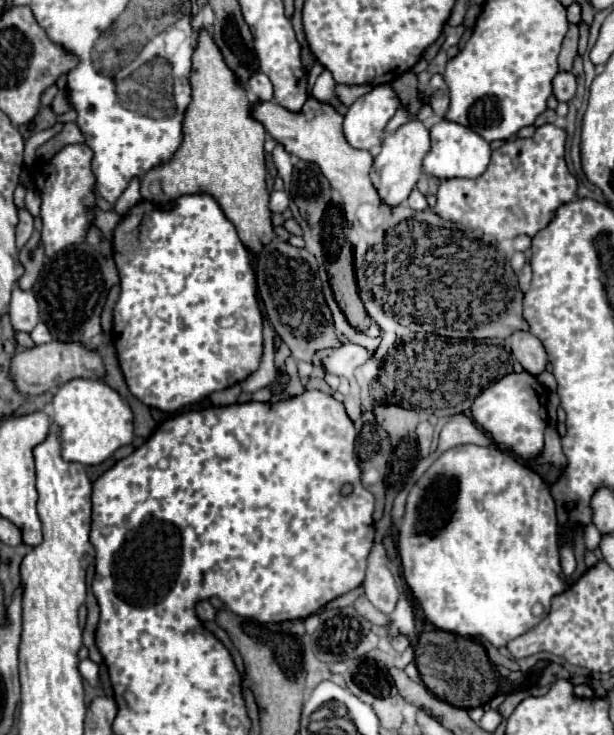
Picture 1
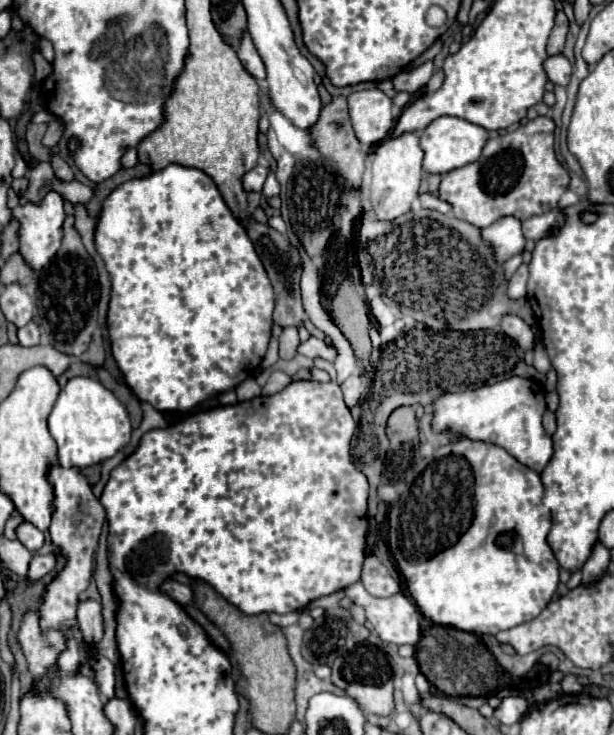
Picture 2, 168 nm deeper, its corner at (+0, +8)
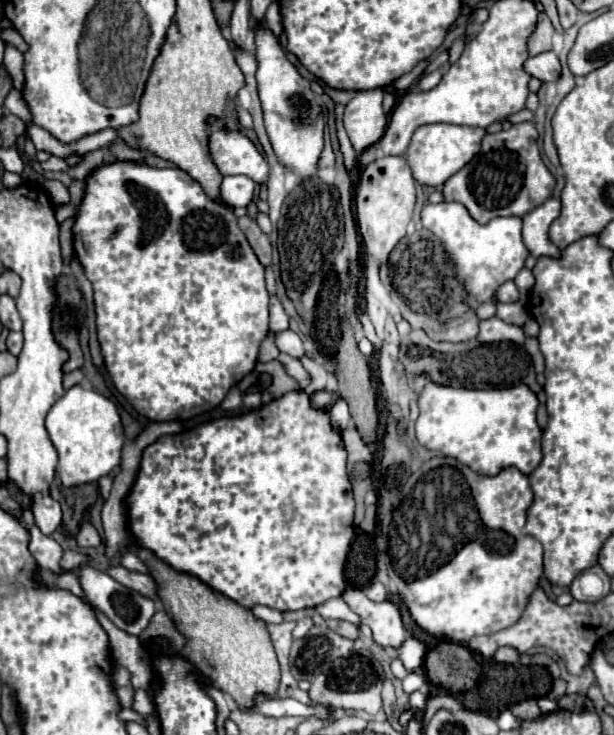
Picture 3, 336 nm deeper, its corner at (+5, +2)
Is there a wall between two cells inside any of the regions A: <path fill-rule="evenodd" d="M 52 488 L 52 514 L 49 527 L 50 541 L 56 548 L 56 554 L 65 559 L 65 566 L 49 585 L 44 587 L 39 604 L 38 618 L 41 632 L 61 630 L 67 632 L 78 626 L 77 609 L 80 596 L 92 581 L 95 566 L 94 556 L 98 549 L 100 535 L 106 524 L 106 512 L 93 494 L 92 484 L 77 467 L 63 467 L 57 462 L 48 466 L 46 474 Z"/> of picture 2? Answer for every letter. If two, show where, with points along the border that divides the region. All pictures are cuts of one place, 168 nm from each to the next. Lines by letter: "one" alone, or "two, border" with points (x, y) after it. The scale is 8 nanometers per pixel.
A: one

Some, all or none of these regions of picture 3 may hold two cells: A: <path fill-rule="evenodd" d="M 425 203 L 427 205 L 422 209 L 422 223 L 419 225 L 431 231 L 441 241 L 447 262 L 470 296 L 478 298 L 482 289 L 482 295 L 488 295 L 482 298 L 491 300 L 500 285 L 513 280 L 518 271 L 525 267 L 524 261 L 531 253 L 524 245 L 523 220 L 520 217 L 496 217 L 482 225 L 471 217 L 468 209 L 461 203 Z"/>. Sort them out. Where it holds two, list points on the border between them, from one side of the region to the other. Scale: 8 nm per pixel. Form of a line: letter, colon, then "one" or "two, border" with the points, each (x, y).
A: one

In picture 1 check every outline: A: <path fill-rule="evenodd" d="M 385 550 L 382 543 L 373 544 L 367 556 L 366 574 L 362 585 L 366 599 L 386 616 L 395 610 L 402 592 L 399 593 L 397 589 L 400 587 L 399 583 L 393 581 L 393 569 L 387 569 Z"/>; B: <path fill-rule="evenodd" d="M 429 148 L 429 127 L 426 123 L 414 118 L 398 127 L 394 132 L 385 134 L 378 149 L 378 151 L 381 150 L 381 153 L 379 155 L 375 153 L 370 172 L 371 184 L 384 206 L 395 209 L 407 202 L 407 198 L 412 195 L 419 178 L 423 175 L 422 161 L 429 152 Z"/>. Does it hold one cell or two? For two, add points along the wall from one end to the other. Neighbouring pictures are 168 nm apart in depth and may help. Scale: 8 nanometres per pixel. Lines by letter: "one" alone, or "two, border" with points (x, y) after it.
A: one
B: one

